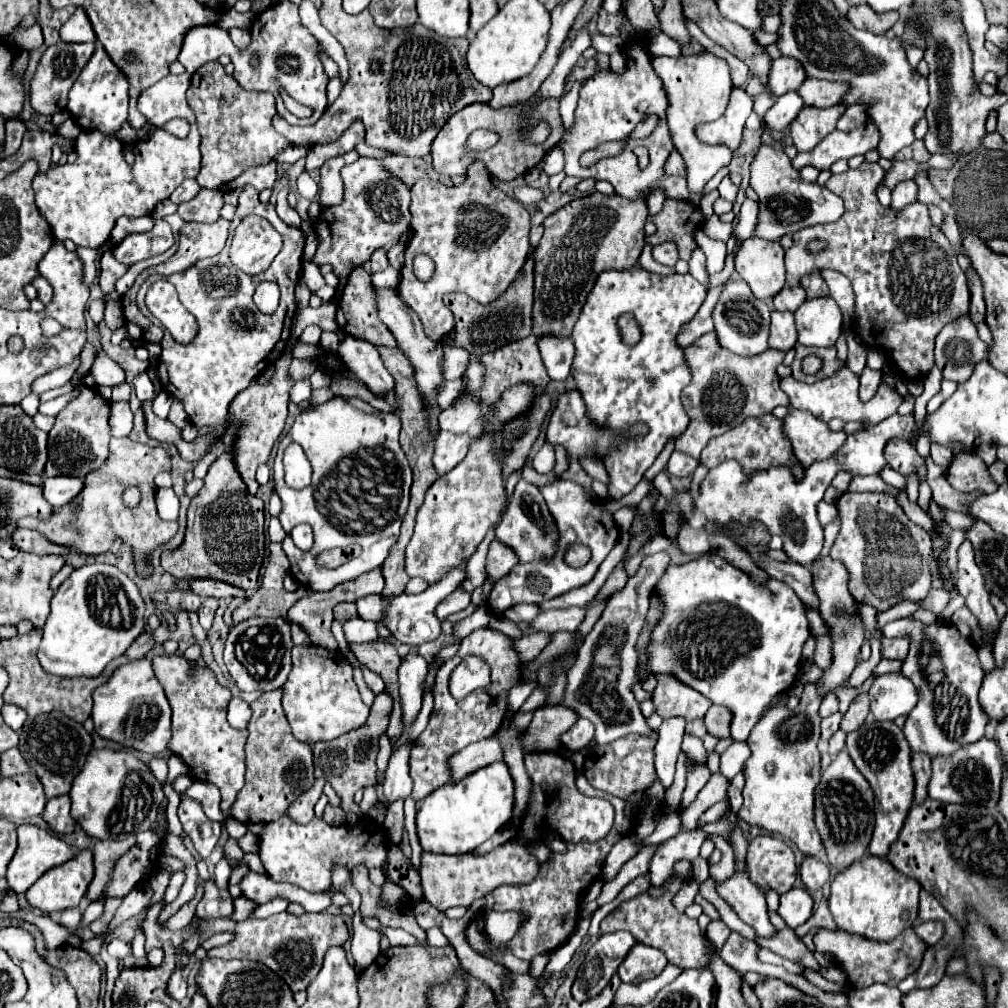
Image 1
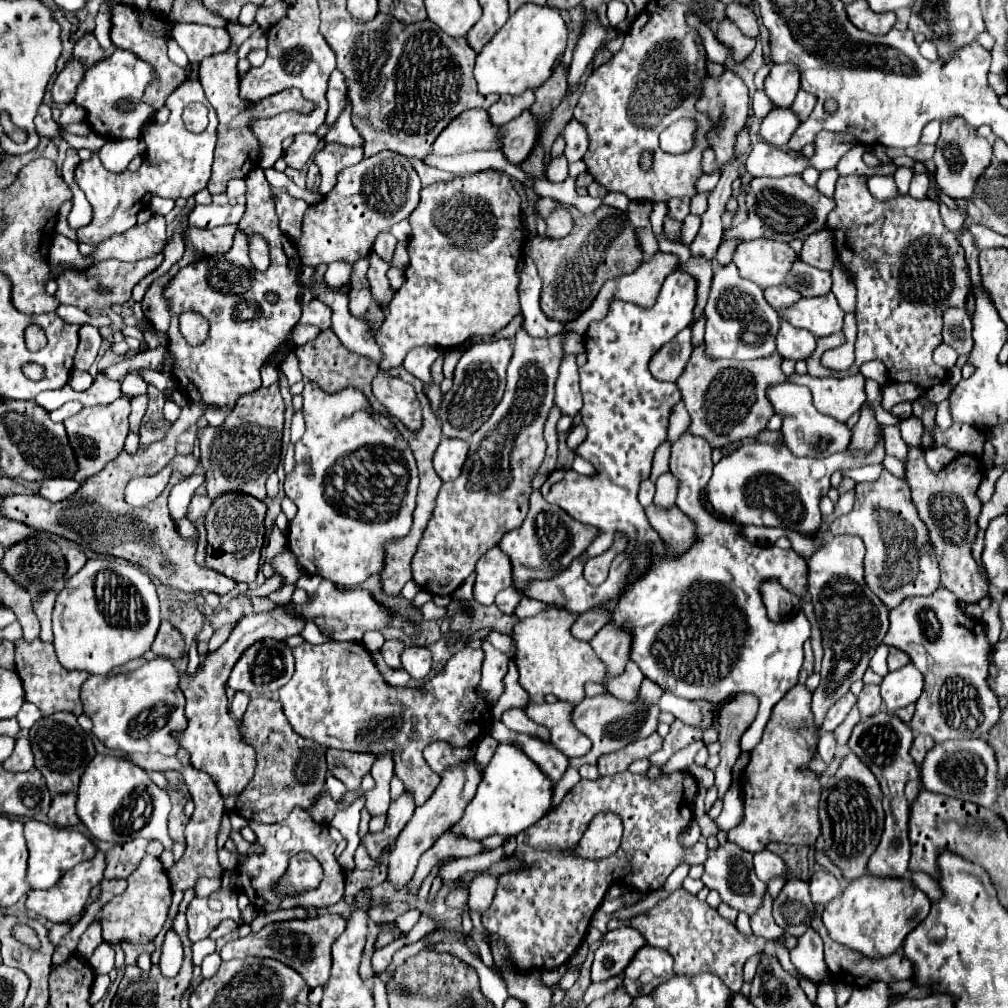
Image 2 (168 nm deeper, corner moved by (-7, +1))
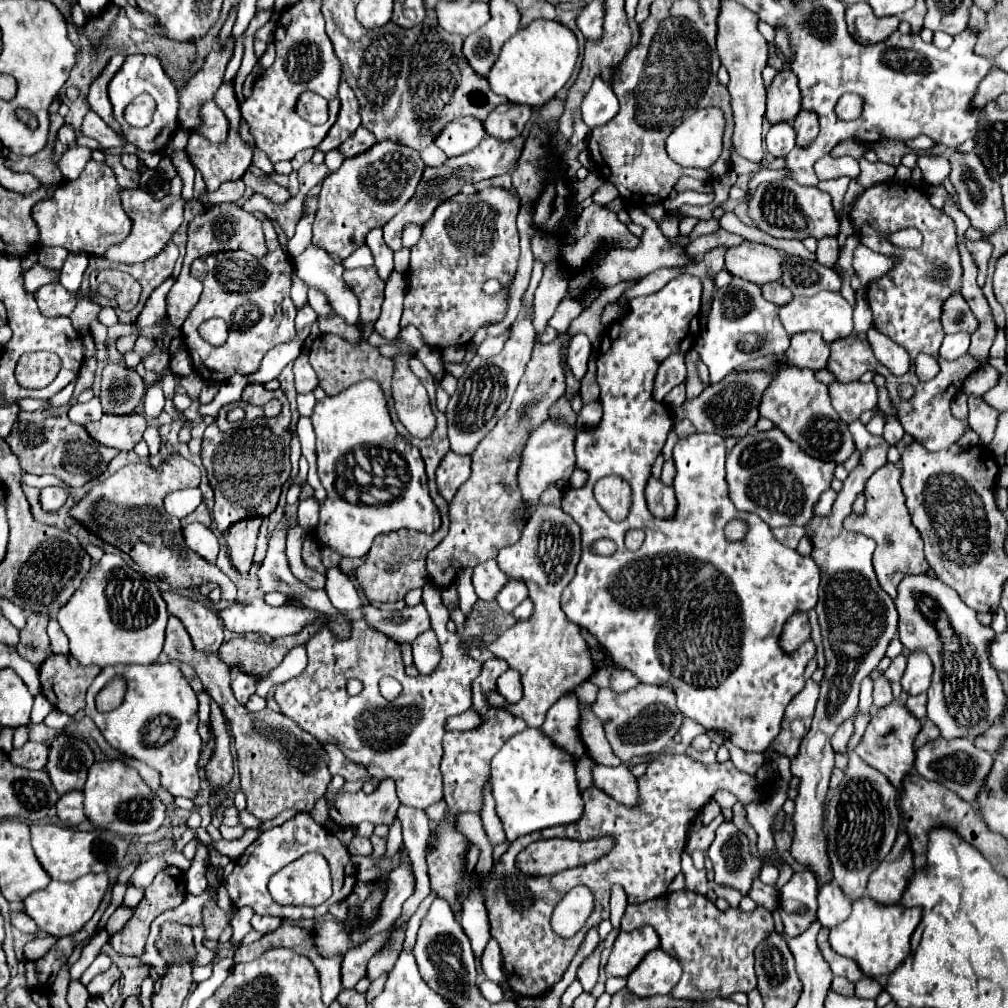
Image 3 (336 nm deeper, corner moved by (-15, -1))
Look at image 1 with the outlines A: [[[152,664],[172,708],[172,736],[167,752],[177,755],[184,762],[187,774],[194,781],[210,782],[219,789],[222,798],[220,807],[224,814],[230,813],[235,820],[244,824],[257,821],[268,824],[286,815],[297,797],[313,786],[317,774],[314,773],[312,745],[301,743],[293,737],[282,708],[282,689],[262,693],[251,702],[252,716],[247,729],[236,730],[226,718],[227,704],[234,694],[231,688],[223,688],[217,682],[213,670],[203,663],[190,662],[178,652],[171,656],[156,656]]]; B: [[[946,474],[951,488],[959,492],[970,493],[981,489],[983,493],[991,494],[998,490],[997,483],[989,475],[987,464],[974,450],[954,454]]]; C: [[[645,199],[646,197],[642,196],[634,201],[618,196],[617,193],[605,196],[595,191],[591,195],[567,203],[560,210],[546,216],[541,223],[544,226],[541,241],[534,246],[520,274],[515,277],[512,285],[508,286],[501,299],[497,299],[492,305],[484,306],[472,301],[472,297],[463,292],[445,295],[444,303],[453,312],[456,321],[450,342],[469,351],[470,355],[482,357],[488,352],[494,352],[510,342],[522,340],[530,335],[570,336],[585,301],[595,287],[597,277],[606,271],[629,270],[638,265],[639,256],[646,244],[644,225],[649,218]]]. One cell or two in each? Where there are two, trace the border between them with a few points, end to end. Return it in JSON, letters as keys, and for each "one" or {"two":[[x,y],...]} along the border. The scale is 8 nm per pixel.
{"A":{"two":[[246,729],[244,783],[230,806],[230,812]]},"B":"one","C":{"two":[[531,256],[533,263],[532,334]]}}

